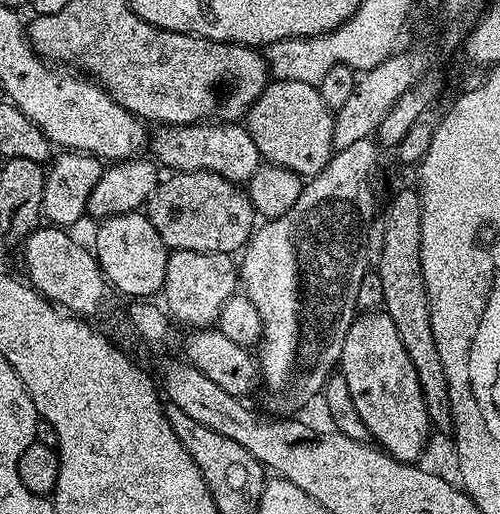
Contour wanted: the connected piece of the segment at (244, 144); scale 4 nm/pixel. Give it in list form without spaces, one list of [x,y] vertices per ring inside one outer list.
[[[176,123],[159,126],[157,130],[151,139],[149,136],[148,147],[154,150],[153,158],[163,168],[171,167],[171,172],[211,171],[230,183],[246,185],[260,165],[256,141],[252,141],[250,132],[238,123]]]

